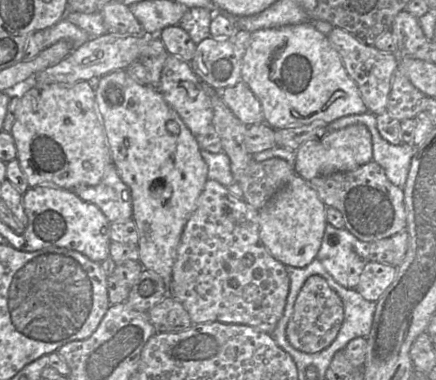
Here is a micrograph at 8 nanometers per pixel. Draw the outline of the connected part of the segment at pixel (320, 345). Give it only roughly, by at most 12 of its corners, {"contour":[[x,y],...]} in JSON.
{"contour":[[320,276],[303,284],[286,338],[306,353],[327,349],[344,319]]}

